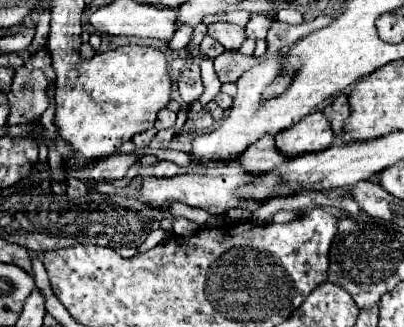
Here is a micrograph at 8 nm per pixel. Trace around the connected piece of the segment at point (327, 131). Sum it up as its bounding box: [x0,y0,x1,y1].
[275,111,333,157]

